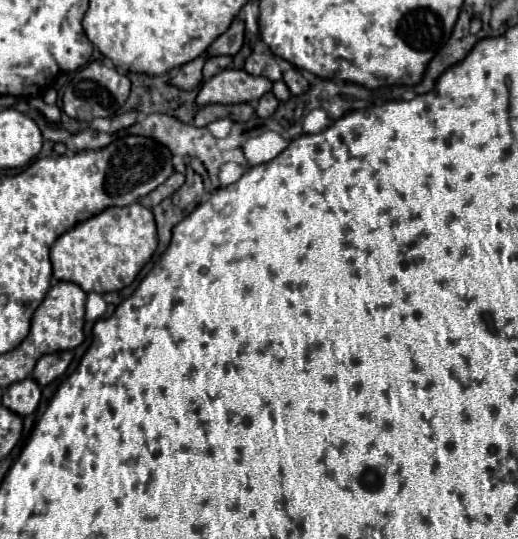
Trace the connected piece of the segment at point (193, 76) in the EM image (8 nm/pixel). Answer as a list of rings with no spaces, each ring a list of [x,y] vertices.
[[[208,53],[196,57],[194,61],[186,63],[184,67],[180,67],[180,71],[176,71],[176,75],[172,75],[170,83],[178,85],[182,89],[194,89],[194,87],[198,87],[200,81],[202,81],[202,67],[204,67],[206,59],[208,59]]]

